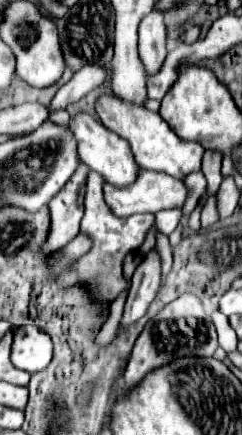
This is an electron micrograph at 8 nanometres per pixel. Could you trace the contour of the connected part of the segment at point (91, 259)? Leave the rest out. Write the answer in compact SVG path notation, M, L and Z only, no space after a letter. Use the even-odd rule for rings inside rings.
M90 171L88 181L86 181L86 201L84 201L86 213L84 213L84 219L82 219L82 227L80 229L94 239L94 245L92 245L92 249L84 257L80 257L76 261L76 265L72 265L72 269L68 273L64 273L58 279L58 283L62 287L76 285L76 283L88 283L90 287L96 289L96 293L98 293L100 299L114 301L118 297L118 293L122 293L130 285L124 279L124 275L122 275L122 261L124 261L124 257L130 251L136 251L142 245L146 231L154 223L154 215L146 213L146 215L132 215L132 217L124 217L124 219L122 217L116 217L110 211L108 203L104 201L102 185L104 185L104 179L98 173Z

